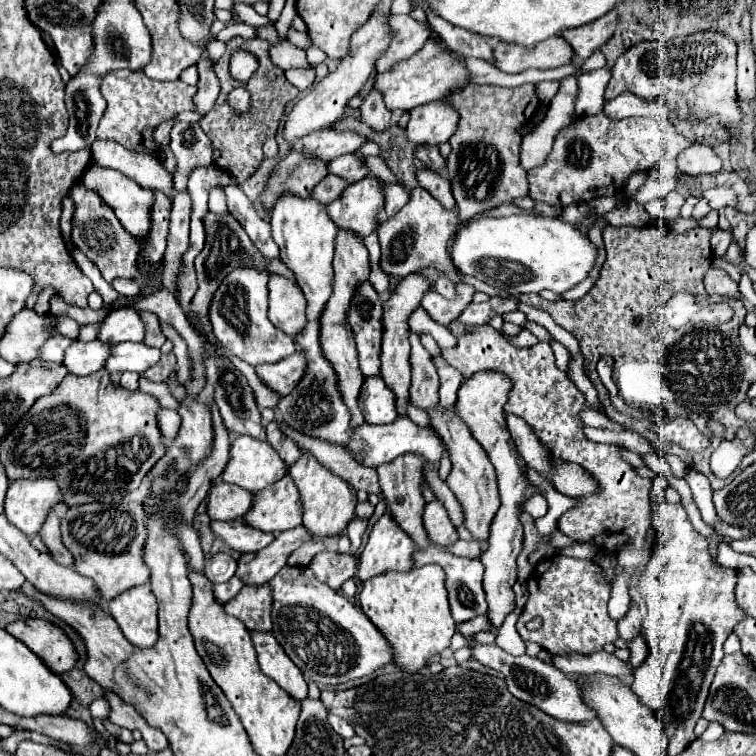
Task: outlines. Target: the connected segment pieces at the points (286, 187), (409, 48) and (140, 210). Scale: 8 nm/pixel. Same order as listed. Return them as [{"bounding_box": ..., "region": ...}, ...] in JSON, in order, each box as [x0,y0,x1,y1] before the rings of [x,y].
[{"bounding_box":[260,151,326,211],"region":[[[290,151],[282,161],[278,161],[268,175],[266,191],[260,197],[260,203],[266,211],[274,209],[274,203],[280,195],[298,195],[308,197],[314,185],[326,177],[326,163],[316,159],[304,159],[302,151]]]},{"bounding_box":[376,15,430,73],"region":[[[390,15],[388,25],[394,31],[394,37],[392,37],[386,53],[376,61],[378,73],[384,73],[392,65],[396,65],[404,59],[410,59],[422,47],[422,43],[426,43],[430,37],[426,27],[416,23],[414,19],[410,19],[410,15]]]},{"bounding_box":[84,163,154,235],"region":[[[92,163],[84,175],[84,185],[94,189],[116,213],[116,217],[120,219],[122,227],[132,233],[132,235],[146,235],[148,229],[150,229],[150,211],[152,211],[152,201],[154,201],[154,193],[150,189],[144,189],[140,187],[136,181],[132,181],[130,177],[126,177],[124,173],[120,171],[114,171],[114,169],[106,169],[106,167],[100,167],[96,163]]]}]

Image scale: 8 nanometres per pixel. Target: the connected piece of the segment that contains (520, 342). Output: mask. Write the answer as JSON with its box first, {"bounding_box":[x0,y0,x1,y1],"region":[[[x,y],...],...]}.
{"bounding_box":[501,329,538,347],"region":[[[522,329],[518,337],[507,337],[502,331],[501,334],[511,345],[518,345],[518,347],[532,347],[538,343],[538,339],[528,329]]]}

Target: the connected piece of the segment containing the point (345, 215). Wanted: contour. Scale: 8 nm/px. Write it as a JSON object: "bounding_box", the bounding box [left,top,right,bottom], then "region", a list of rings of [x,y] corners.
{"bounding_box":[326,177,384,237],"region":[[[366,177],[348,185],[338,199],[326,205],[326,211],[330,211],[330,219],[334,219],[338,229],[368,237],[378,225],[376,213],[380,207],[384,207],[380,183],[372,177]]]}

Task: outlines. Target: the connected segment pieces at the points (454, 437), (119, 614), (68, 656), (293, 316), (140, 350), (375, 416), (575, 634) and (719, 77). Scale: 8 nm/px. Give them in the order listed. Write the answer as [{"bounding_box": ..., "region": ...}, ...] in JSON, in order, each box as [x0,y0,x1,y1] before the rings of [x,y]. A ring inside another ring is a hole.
[{"bounding_box":[428,405,500,551],"region":[[[438,405],[434,411],[428,411],[428,415],[432,419],[434,429],[440,433],[440,437],[444,439],[448,453],[450,453],[452,473],[446,483],[462,505],[464,527],[472,533],[472,537],[482,545],[482,551],[484,551],[486,543],[488,543],[488,533],[490,533],[490,519],[496,515],[498,505],[500,505],[498,487],[496,487],[496,471],[486,455],[486,451],[476,443],[468,425],[454,413],[454,407],[450,411],[444,411]]]},{"bounding_box":[108,583,158,649],"region":[[[148,583],[132,587],[114,597],[108,603],[108,611],[130,643],[142,649],[154,647],[158,639],[158,603]]]},{"bounding_box":[6,619,76,675],"region":[[[18,619],[6,625],[6,631],[26,643],[34,655],[46,663],[56,675],[70,671],[76,665],[76,651],[64,631],[44,619]]]},{"bounding_box":[268,273,306,335],"region":[[[272,273],[268,277],[268,297],[268,319],[286,335],[298,335],[306,325],[306,299],[302,291],[294,281]]]},{"bounding_box":[104,343,160,375],"region":[[[118,343],[110,347],[110,359],[106,359],[104,369],[108,375],[122,375],[124,371],[142,373],[160,361],[160,349],[148,347],[144,343]]]},{"bounding_box":[360,377,398,425],"region":[[[366,377],[360,389],[360,405],[364,421],[370,425],[384,425],[398,417],[396,399],[382,383],[382,377]]]},{"bounding_box":[516,557,618,655],"region":[[[554,557],[538,563],[534,577],[526,583],[528,601],[516,625],[522,639],[538,643],[552,655],[588,655],[600,651],[606,643],[614,643],[618,639],[616,621],[610,619],[606,609],[612,585],[604,581],[600,583],[594,573],[598,571],[590,559]],[[536,617],[542,619],[542,627],[536,631],[526,631],[526,623]]]},{"bounding_box":[606,31,742,145],"region":[[[708,31],[676,37],[666,43],[638,43],[618,57],[606,87],[610,97],[624,91],[642,99],[668,99],[670,117],[678,131],[698,143],[714,145],[730,139],[730,123],[740,123],[742,117],[736,105],[736,45],[728,37]]]}]

